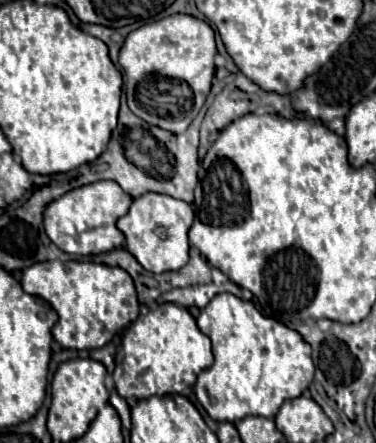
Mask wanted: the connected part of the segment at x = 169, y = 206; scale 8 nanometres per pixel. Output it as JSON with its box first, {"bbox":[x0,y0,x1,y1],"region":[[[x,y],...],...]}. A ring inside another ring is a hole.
{"bbox":[118,193,194,273],"region":[[[146,193],[132,201],[130,211],[120,217],[118,229],[126,235],[126,249],[138,259],[138,263],[152,273],[164,273],[164,271],[176,271],[188,261],[188,229],[194,221],[194,211],[188,203],[174,199],[170,195],[160,193]],[[156,227],[164,227],[166,237],[162,239],[156,233]]]}

